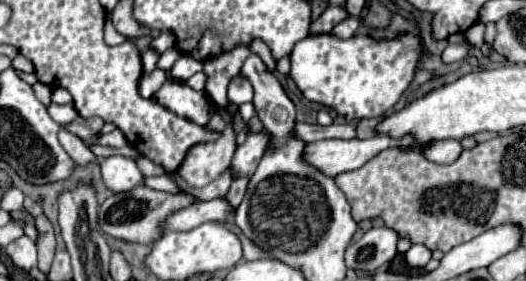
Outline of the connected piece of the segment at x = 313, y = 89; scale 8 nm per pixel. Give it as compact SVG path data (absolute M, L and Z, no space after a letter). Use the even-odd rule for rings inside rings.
M311 34L293 48L289 76L307 100L333 108L345 120L379 118L393 108L407 90L419 56L419 40L413 34L379 44L357 44L357 36L337 40L333 34Z

